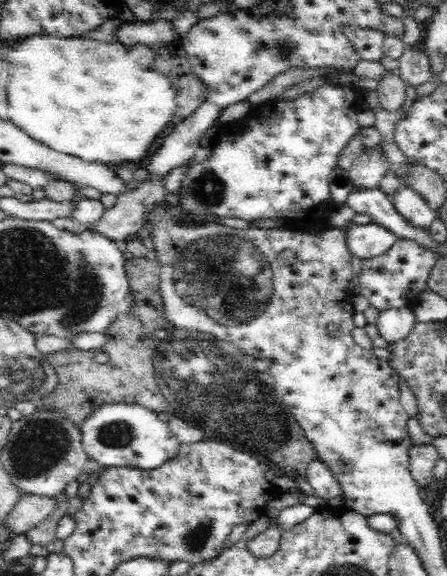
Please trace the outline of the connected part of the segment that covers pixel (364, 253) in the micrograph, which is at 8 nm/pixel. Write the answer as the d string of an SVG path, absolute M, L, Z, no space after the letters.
M350 223L346 233L351 255L362 260L384 255L398 240L389 230L374 223Z

